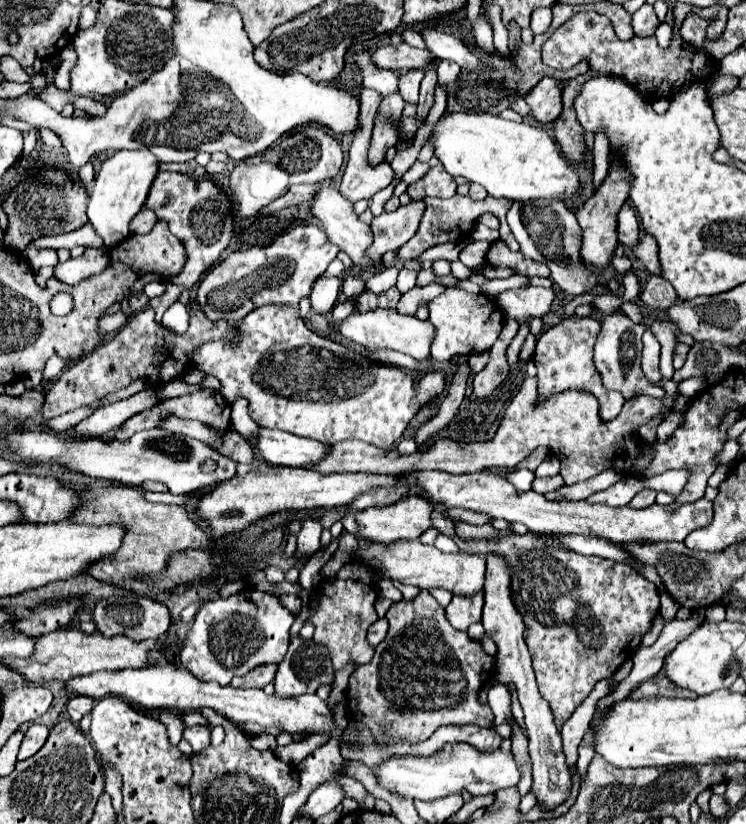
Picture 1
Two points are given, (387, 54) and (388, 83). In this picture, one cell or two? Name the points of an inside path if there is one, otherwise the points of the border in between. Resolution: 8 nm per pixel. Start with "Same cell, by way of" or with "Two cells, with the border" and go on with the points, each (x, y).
Two cells, with the border (371, 53), (371, 60), (374, 65), (377, 65), (380, 69), (393, 69), (394, 71), (400, 73)

